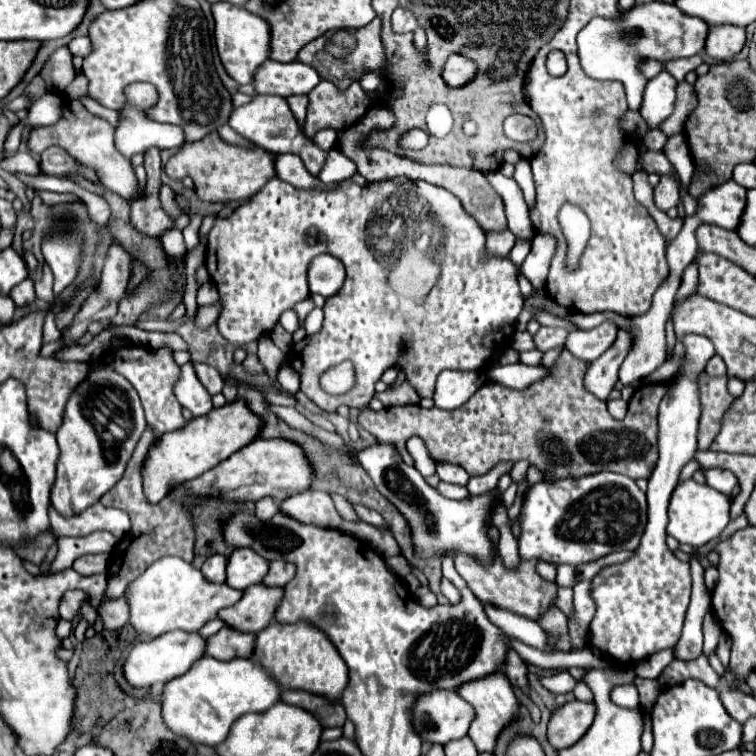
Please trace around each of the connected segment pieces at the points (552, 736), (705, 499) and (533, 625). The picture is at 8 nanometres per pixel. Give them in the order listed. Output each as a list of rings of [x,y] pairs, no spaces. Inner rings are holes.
[[[580,700],[566,702],[562,708],[552,712],[552,718],[548,724],[550,744],[556,750],[576,744],[592,726],[594,716],[596,716],[594,702],[580,702]]]
[[[688,480],[672,492],[670,506],[668,506],[668,534],[674,536],[680,544],[688,544],[692,548],[700,548],[706,542],[718,538],[722,530],[728,526],[728,502],[730,496],[722,496],[722,492],[710,488],[708,484],[696,484]]]
[[[486,604],[486,614],[488,618],[498,626],[502,628],[506,634],[510,634],[512,638],[524,642],[524,644],[530,644],[534,648],[540,648],[540,650],[546,650],[546,652],[552,652],[548,646],[546,646],[546,634],[542,632],[542,628],[538,626],[538,622],[530,622],[528,618],[524,616],[518,616],[510,610],[502,610],[502,608],[496,608],[494,604]]]

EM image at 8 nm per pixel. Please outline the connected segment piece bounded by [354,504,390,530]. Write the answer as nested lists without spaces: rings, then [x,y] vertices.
[[[356,504],[356,506],[354,506],[354,510],[358,512],[358,516],[360,516],[360,520],[362,520],[362,522],[372,524],[372,526],[382,528],[382,530],[390,530],[390,526],[386,524],[386,520],[384,520],[378,512],[374,512],[374,510],[366,508],[366,506],[360,506],[360,504]]]

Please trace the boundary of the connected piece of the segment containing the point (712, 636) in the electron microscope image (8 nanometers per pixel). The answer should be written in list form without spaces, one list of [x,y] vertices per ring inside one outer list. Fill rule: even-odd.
[[[712,611],[704,617],[702,632],[704,632],[704,654],[710,654],[716,650],[718,638],[722,635],[720,624]]]

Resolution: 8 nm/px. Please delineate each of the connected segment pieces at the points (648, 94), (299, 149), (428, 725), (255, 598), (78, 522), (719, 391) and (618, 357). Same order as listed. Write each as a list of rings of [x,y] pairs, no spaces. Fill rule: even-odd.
[[[666,70],[648,80],[640,114],[650,124],[650,128],[658,128],[674,112],[676,84],[678,82],[674,76],[670,76]]]
[[[254,96],[252,102],[234,108],[232,116],[230,116],[230,126],[242,134],[246,140],[250,140],[252,144],[266,148],[268,152],[274,154],[284,154],[284,152],[292,152],[298,154],[310,174],[318,176],[318,172],[324,166],[326,160],[326,152],[322,152],[314,142],[310,142],[308,138],[304,138],[304,134],[298,128],[298,122],[294,120],[294,114],[290,112],[290,106],[286,100],[282,100],[280,96]]]
[[[448,690],[424,694],[414,706],[414,728],[430,744],[446,744],[466,736],[472,720],[474,708]]]
[[[254,584],[244,590],[244,596],[242,600],[238,600],[238,604],[224,608],[220,612],[220,618],[230,628],[242,632],[260,632],[274,620],[282,596],[284,596],[284,588]]]
[[[100,502],[92,504],[90,508],[86,508],[80,514],[74,514],[72,518],[62,518],[62,514],[58,514],[52,504],[48,508],[48,514],[50,514],[52,532],[58,538],[86,536],[96,530],[107,530],[118,539],[122,539],[131,528],[130,518],[126,512],[122,512],[118,508],[106,508]]]
[[[698,374],[701,415],[698,429],[698,449],[708,450],[719,433],[723,416],[730,408],[734,396],[728,392],[728,376]]]
[[[618,330],[618,338],[612,346],[614,348],[608,348],[598,360],[590,364],[584,378],[586,390],[590,390],[596,398],[604,402],[614,390],[614,384],[618,380],[618,368],[630,350],[630,334],[626,330]]]

